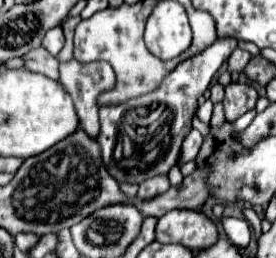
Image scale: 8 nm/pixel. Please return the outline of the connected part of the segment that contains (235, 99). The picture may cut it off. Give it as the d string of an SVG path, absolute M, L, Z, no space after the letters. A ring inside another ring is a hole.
M247 83L227 85L225 87L225 99L223 99L227 121L235 121L243 113L255 109L257 99L259 99L259 95L257 95L253 85L247 85Z

